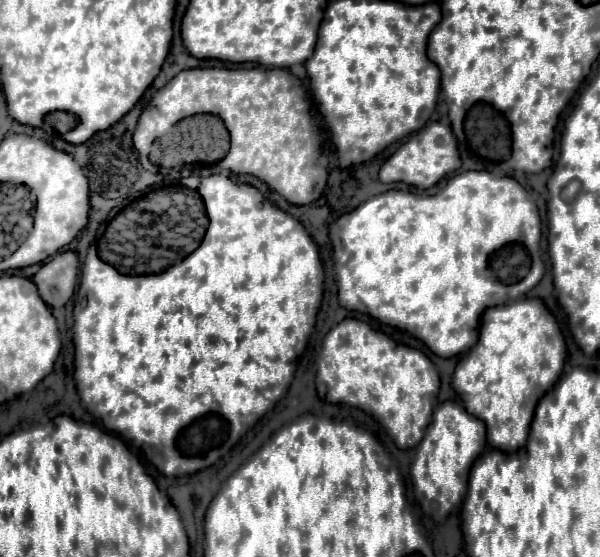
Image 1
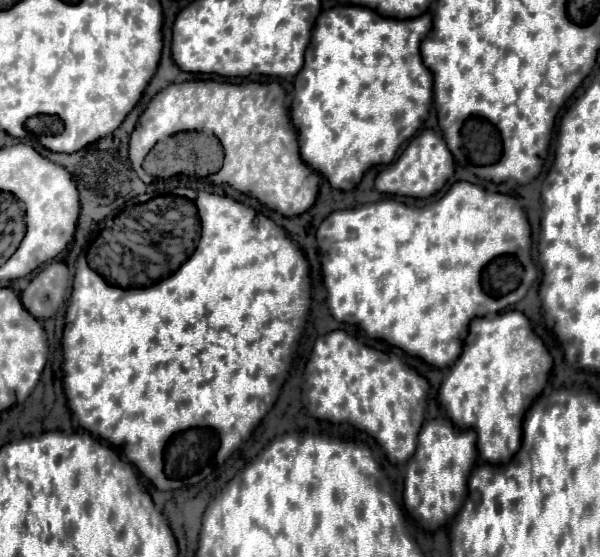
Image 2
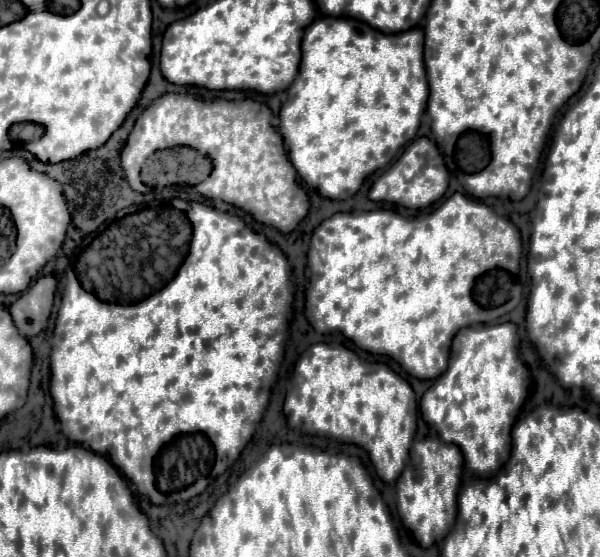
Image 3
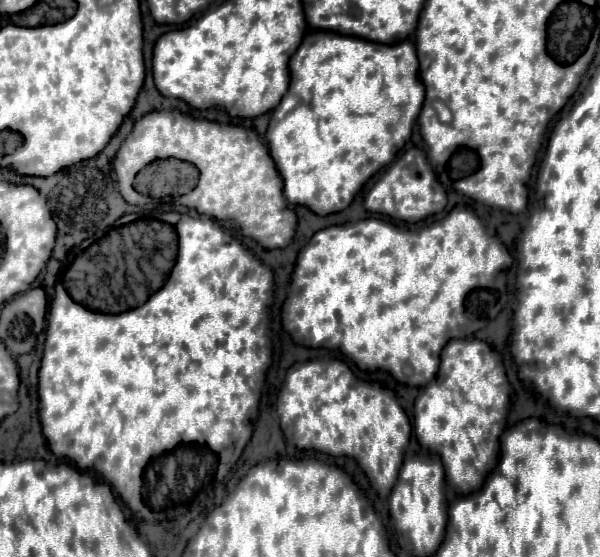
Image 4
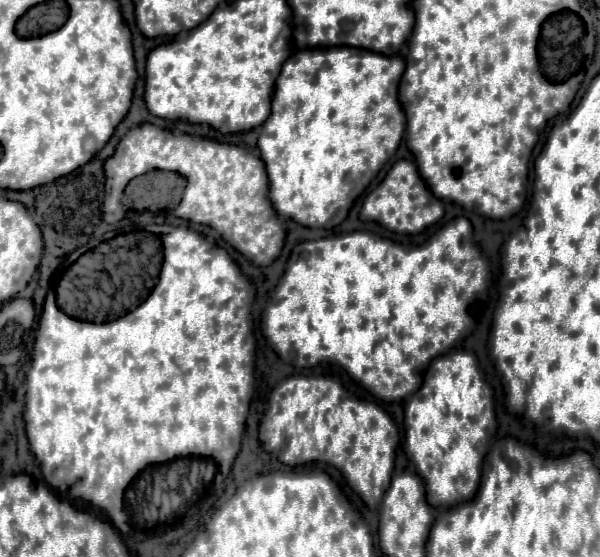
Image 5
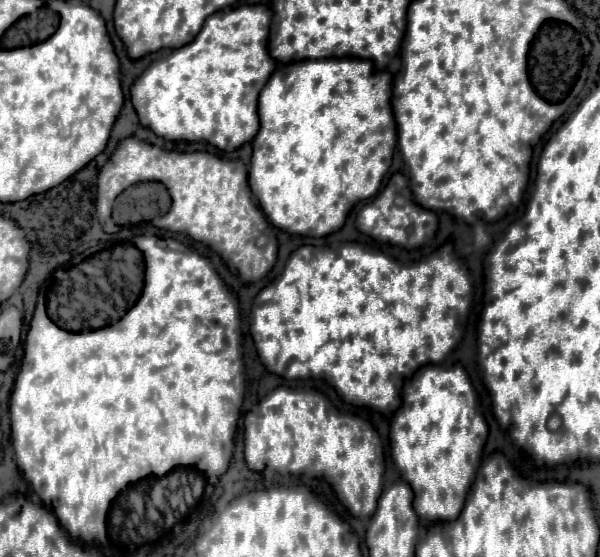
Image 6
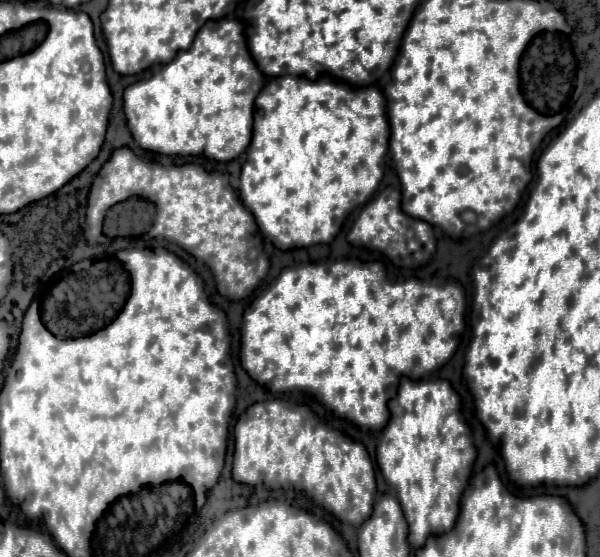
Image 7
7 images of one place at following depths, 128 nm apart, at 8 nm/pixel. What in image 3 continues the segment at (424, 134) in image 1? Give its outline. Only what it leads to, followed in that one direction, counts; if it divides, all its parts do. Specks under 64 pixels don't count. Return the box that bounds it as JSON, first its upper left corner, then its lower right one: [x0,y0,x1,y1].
[370,138,448,208]

